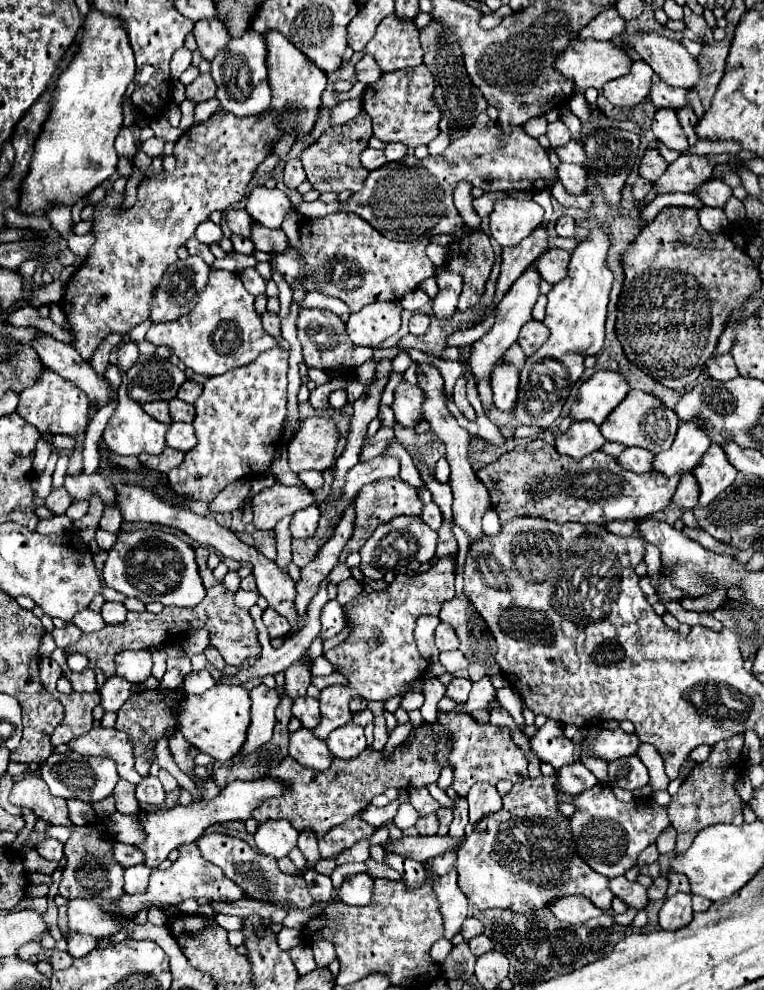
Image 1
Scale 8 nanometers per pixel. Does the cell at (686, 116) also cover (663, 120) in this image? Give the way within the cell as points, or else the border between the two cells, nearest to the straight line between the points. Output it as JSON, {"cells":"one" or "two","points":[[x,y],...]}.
{"cells":"two","points":[[677,110],[677,118],[680,122],[680,125],[682,126],[682,129],[684,130],[684,133],[686,134],[689,146]]}

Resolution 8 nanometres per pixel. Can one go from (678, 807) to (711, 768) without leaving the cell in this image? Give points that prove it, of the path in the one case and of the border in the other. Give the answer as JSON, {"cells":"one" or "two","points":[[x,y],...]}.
{"cells":"one","points":[[676,805]]}

